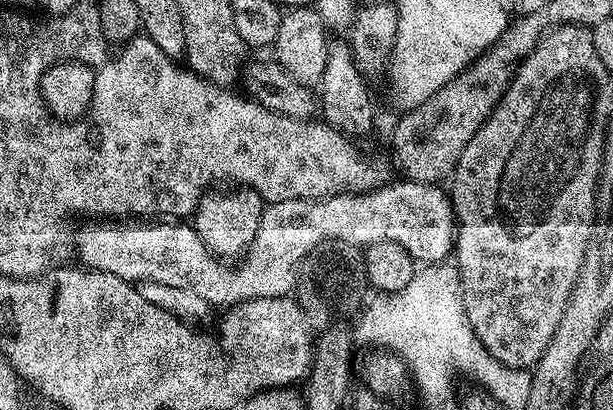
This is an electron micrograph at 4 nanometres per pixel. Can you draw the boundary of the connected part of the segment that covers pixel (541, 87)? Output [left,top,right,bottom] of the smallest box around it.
[451,25,594,371]

